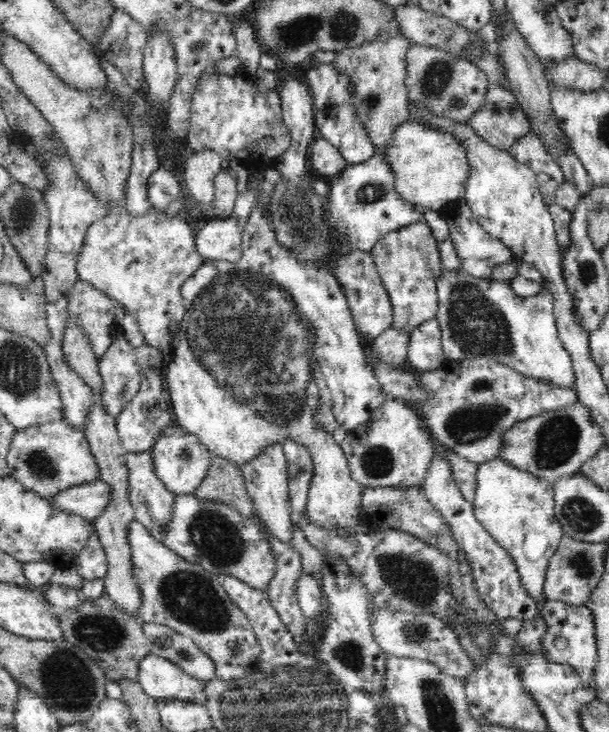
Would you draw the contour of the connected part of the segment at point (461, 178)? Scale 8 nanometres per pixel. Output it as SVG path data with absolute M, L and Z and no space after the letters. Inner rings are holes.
M408 120L396 128L392 141L384 148L384 155L388 157L396 175L396 191L418 211L439 211L464 193L470 163L462 141L448 131Z

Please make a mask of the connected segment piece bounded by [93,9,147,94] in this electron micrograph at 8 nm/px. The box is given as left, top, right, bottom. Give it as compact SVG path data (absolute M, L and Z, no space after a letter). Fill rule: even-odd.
M116 9L111 24L102 37L94 42L93 49L101 59L116 66L124 80L136 92L145 94L143 71L144 49L147 36L144 27L127 12Z

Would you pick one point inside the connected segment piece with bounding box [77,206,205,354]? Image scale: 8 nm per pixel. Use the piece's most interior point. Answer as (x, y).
(142, 262)

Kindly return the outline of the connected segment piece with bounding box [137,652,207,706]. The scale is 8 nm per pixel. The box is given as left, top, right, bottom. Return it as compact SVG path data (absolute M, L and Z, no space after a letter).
M152 652L140 662L137 680L144 692L155 699L178 699L206 705L206 681L186 674L171 660Z

